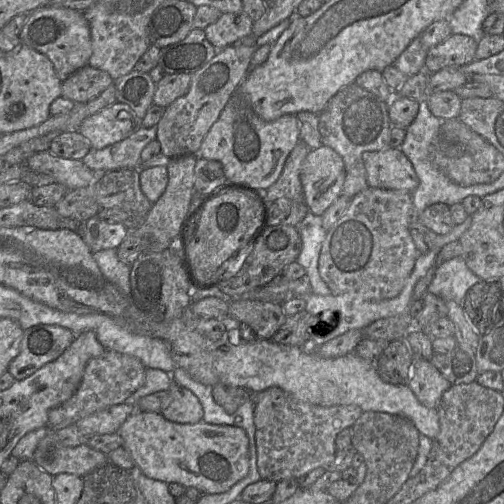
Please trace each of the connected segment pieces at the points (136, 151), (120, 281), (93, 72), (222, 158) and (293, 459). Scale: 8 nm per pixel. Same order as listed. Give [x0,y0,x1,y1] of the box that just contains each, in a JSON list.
[[82,126,156,171],[94,249,131,296],[62,65,115,103],[197,93,300,190],[252,387,363,483]]

